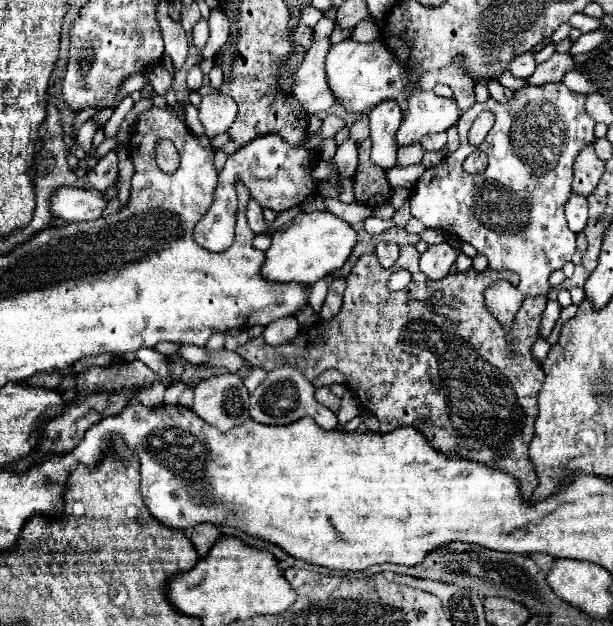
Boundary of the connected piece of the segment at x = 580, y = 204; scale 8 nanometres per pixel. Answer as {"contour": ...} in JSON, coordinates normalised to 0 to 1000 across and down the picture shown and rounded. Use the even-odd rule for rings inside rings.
{"contour":[[[933,308],[930,318],[923,321],[920,334],[923,334],[923,350],[927,350],[930,366],[936,372],[949,369],[953,359],[956,359],[956,350],[959,350],[959,321],[956,321],[956,315],[949,315],[943,308]]]}

